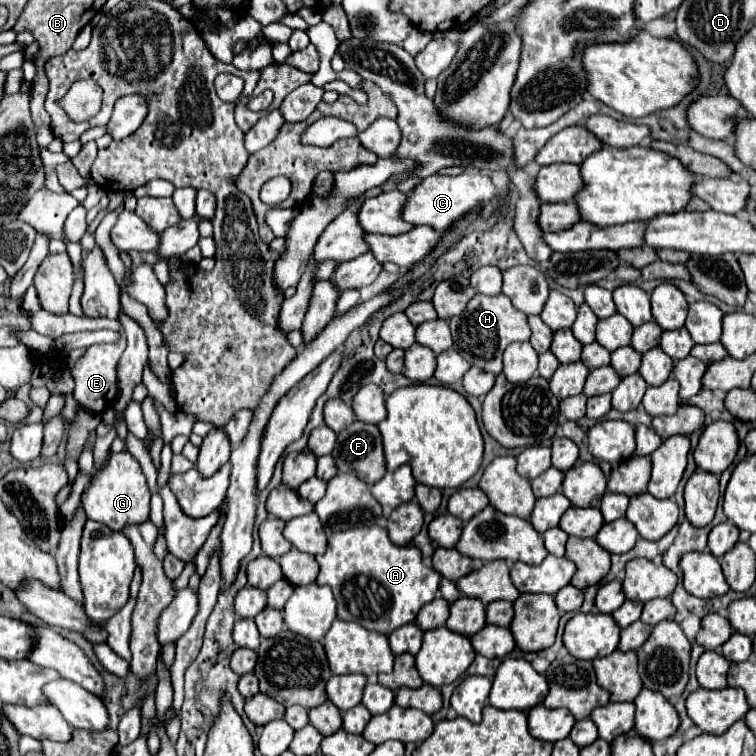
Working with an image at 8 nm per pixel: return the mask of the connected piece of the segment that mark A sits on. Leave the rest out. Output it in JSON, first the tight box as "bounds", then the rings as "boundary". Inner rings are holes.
{"bounds":[315,526,441,636],"boundary":[[[381,526],[333,532],[327,552],[315,556],[315,560],[319,564],[317,584],[331,586],[337,600],[337,618],[357,622],[385,636],[413,622],[417,612],[435,598],[441,580],[439,572],[423,564],[419,548],[395,546]]]}

